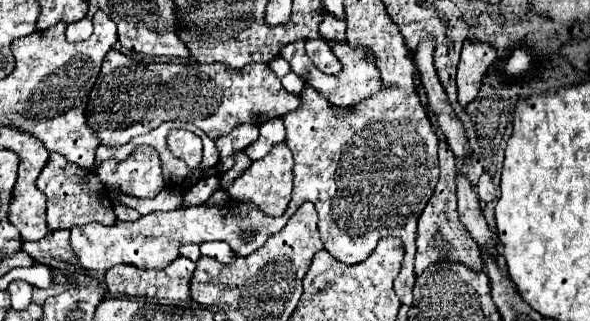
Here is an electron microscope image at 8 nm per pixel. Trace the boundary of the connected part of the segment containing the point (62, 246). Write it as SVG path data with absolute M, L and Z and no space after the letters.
M68 229L48 231L46 237L38 241L24 241L22 249L39 264L63 270L63 263L67 263L71 269L73 265L77 266L79 263L74 253L70 253L68 235L70 235Z

